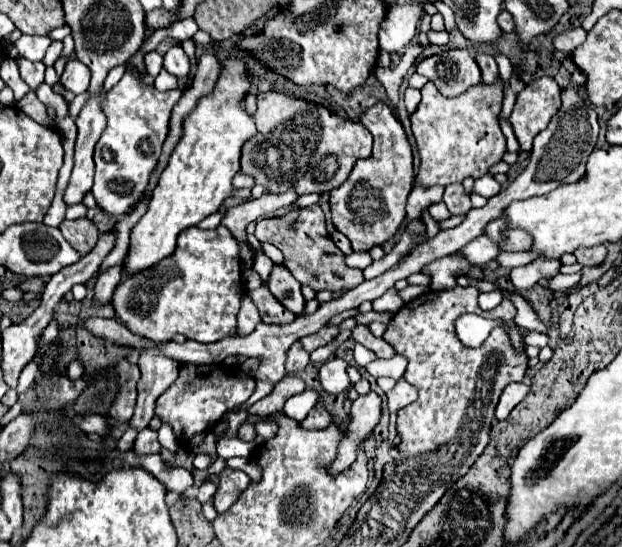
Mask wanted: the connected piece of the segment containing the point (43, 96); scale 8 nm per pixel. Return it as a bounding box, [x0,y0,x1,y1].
[35,84,69,124]

